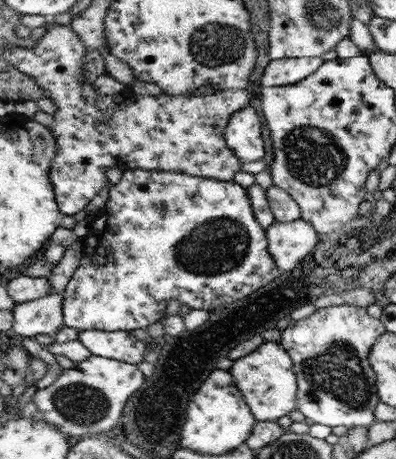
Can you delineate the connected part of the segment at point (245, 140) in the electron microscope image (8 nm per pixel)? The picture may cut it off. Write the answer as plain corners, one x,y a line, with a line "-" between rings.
250,105
237,111
233,124
229,125
229,144
233,144
233,154
243,164
261,161
265,156
265,142
261,134
261,120

